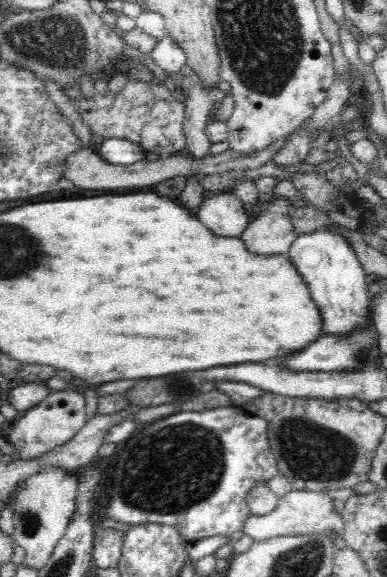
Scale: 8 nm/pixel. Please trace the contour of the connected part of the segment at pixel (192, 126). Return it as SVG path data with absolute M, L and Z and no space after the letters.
M191 74L191 79L184 82L184 92L186 95L183 123L183 134L186 138L184 152L194 159L200 159L210 155L208 149L212 143L205 132L210 111L226 94L218 86L206 88L195 74Z

